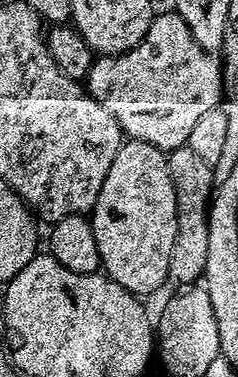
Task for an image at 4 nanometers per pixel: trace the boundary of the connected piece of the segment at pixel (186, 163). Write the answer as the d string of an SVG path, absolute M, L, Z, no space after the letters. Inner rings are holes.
M187 144L167 153L169 175L173 179L173 191L177 195L177 239L173 243L173 255L169 259L168 278L179 287L191 287L207 272L209 255L209 214L216 188L214 171L205 159L198 157Z

